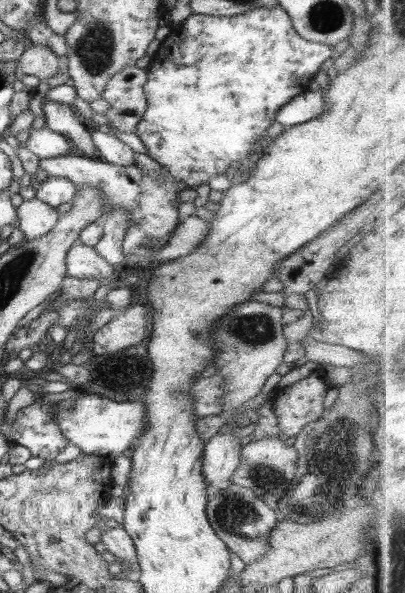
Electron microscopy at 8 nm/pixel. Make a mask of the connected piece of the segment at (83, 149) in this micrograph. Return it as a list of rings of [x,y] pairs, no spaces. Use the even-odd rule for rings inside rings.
[[[44,99],[42,109],[46,127],[65,136],[71,143],[74,155],[99,159],[98,149],[92,140],[92,128],[85,125],[73,106]]]

